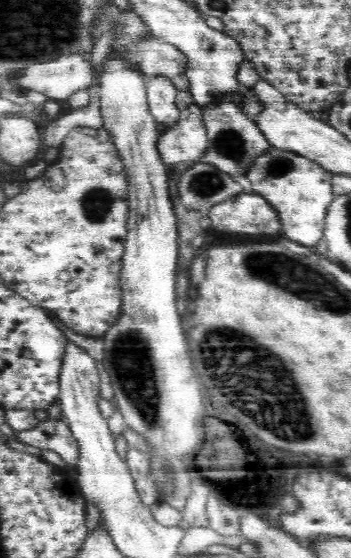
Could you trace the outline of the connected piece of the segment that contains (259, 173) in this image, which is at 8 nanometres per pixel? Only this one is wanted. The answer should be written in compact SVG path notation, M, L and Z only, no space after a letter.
M272 146L252 160L246 174L252 193L264 198L278 213L282 223L280 234L304 246L314 246L318 240L322 240L325 216L335 196L332 191L332 174L300 154Z

